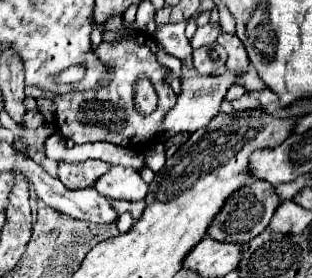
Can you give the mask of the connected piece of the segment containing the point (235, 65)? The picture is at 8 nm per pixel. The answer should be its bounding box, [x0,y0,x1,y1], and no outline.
[225,40,249,72]

